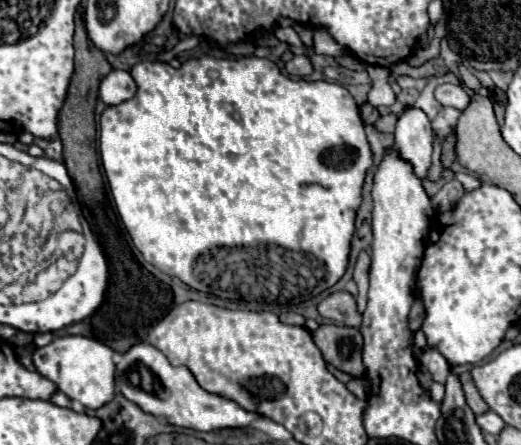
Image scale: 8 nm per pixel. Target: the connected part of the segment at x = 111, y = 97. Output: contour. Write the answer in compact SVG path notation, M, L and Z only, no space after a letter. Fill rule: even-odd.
M110 71L100 83L100 99L106 105L120 105L136 95L136 81L128 71Z

